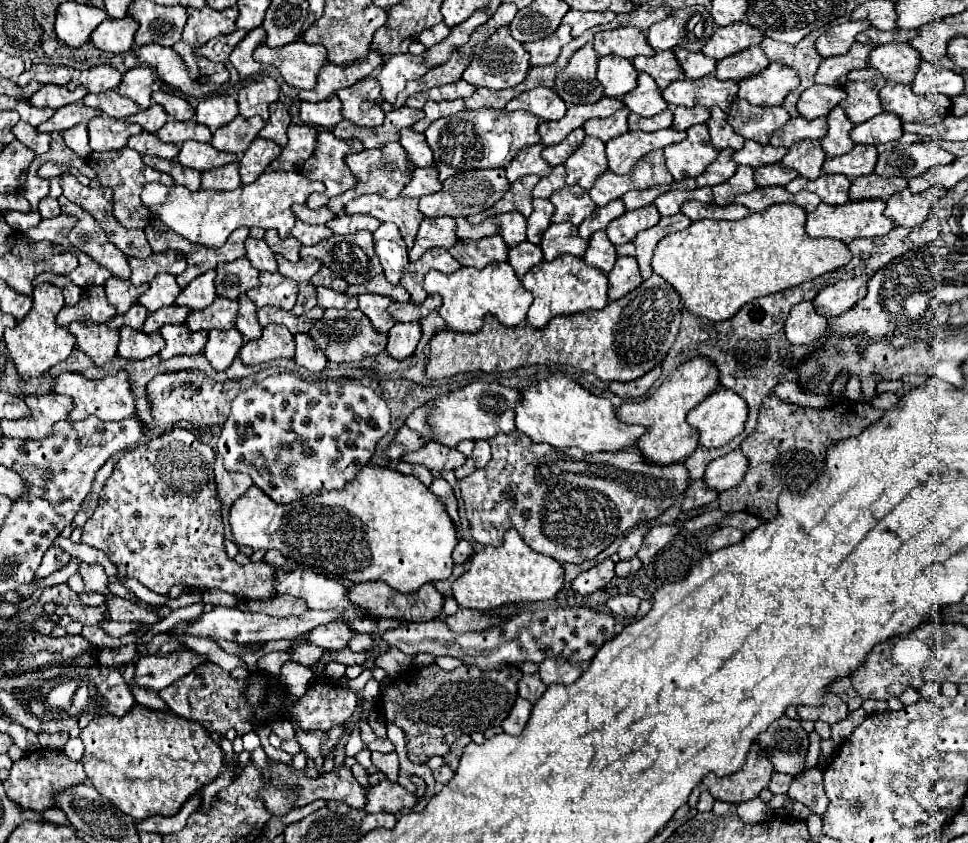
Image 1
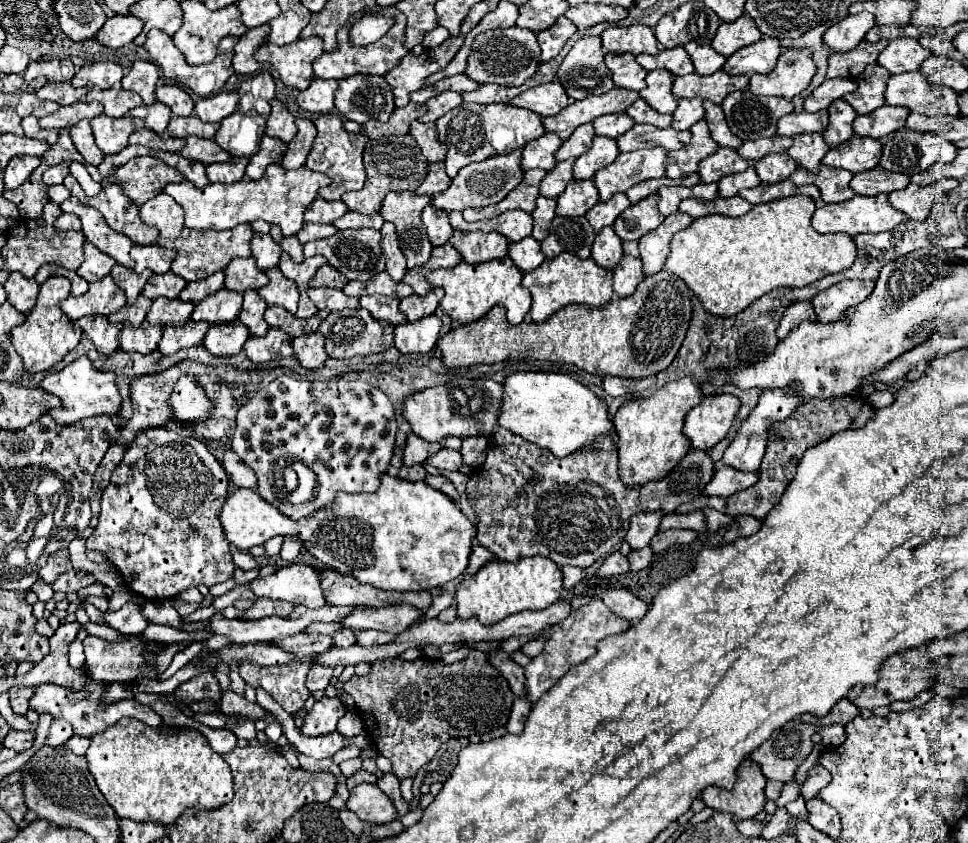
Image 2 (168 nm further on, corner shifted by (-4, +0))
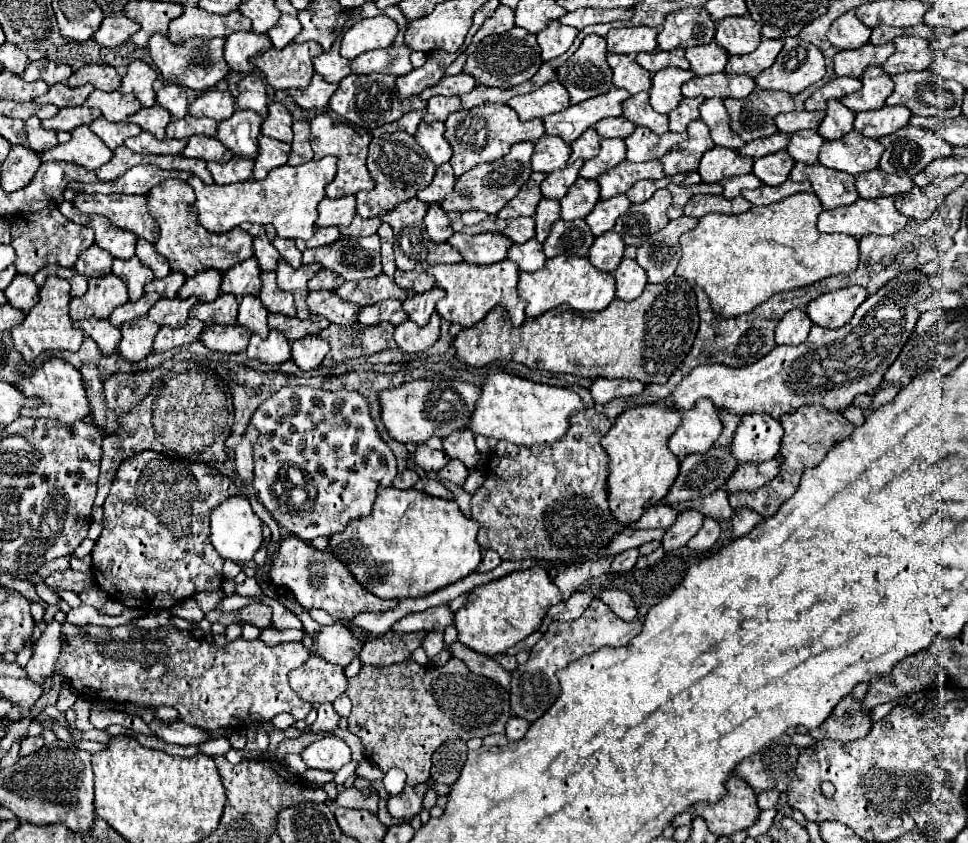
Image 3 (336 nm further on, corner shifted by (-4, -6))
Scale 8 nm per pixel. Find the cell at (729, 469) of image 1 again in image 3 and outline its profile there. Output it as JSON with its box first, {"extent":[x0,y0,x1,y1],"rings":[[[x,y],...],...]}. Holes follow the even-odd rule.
{"extent":[731,414,783,462],"rings":[[[747,414],[741,418],[739,428],[735,430],[731,450],[737,460],[741,462],[765,462],[777,456],[783,440],[783,428],[779,420],[769,418],[769,414]]]}

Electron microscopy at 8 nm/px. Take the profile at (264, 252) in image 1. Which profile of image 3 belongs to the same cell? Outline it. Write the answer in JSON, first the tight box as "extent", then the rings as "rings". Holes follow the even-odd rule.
{"extent":[253,234,279,270],"rings":[[[259,234],[253,238],[253,248],[255,248],[255,258],[259,260],[261,270],[275,270],[277,268],[277,260],[279,260],[279,252],[275,250],[275,246],[269,242],[269,238],[265,234]]]}

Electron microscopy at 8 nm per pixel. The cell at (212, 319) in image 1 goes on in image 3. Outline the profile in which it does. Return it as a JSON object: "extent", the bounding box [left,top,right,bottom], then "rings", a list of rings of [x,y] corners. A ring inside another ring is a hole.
{"extent":[189,294,239,326],"rings":[[[219,294],[213,302],[199,302],[191,308],[189,316],[199,318],[201,322],[209,324],[221,324],[221,326],[233,326],[237,324],[237,308],[239,302],[233,294]]]}

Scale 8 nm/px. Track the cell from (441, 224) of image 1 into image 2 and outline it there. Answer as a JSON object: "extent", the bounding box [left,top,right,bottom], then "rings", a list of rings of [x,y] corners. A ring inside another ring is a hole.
{"extent":[421,206,453,246],"rings":[[[427,206],[421,214],[421,220],[427,228],[427,236],[433,246],[441,246],[441,244],[449,242],[453,228],[449,224],[449,214],[445,210],[437,210],[433,206]]]}

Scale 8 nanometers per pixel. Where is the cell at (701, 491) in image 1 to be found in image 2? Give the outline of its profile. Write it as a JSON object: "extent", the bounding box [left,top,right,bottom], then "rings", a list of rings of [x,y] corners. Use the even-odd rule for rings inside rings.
{"extent":[703,464,757,498],"rings":[[[719,464],[719,470],[715,470],[713,480],[703,488],[703,496],[721,496],[729,498],[731,494],[745,490],[757,482],[757,474],[739,472],[735,468],[729,468],[725,464]]]}

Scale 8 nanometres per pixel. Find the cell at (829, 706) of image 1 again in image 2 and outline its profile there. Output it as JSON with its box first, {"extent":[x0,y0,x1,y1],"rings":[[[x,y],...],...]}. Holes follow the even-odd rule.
{"extent":[801,698,859,726],"rings":[[[843,698],[843,700],[839,700],[839,702],[831,708],[831,712],[829,712],[827,716],[817,718],[817,716],[811,716],[811,714],[803,714],[801,720],[803,720],[803,722],[809,722],[809,724],[815,724],[815,726],[825,726],[825,724],[835,724],[835,722],[837,722],[837,724],[847,724],[847,722],[851,722],[857,714],[859,714],[859,710],[855,708],[855,704],[849,702],[847,698]]]}

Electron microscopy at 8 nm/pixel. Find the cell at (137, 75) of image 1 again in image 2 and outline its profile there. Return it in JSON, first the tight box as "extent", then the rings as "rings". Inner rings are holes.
{"extent":[121,62,159,104],"rings":[[[135,62],[129,70],[129,74],[121,80],[123,90],[137,92],[145,104],[155,102],[155,86],[159,80],[159,70],[153,62]]]}

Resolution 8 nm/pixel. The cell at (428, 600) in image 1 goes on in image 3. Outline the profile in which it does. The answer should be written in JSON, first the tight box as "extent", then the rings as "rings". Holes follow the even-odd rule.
{"extent":[269,536,397,620],"rings":[[[287,536],[279,542],[279,548],[275,550],[271,562],[269,562],[269,580],[279,586],[293,592],[297,602],[305,608],[321,608],[333,618],[345,618],[351,620],[361,612],[383,612],[397,606],[397,600],[381,600],[361,588],[353,574],[333,556],[329,550],[317,550],[299,536]]]}

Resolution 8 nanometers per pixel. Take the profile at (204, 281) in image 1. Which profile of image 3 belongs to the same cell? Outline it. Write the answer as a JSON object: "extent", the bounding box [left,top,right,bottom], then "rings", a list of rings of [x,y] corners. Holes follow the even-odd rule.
{"extent":[179,268,221,302],"rings":[[[209,268],[193,278],[187,278],[185,284],[179,288],[179,298],[185,300],[187,296],[197,296],[201,302],[213,302],[221,294],[219,286],[221,286],[221,272]]]}

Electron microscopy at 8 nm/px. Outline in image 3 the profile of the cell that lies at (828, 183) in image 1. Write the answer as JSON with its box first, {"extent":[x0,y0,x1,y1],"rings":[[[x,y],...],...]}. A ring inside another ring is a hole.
{"extent":[791,162,859,210],"rings":[[[797,162],[795,168],[791,170],[791,180],[795,180],[795,182],[809,180],[813,184],[815,194],[823,202],[823,208],[827,208],[827,210],[837,208],[837,206],[849,206],[859,198],[857,192],[855,192],[855,176],[851,176],[847,172],[839,172],[839,170],[829,170],[821,164],[801,164],[801,162]]]}

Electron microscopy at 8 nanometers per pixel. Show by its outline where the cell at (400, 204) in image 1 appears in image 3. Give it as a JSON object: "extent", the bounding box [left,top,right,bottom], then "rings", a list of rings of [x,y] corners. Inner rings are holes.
{"extent":[381,198,429,270],"rings":[[[409,198],[381,216],[381,220],[391,224],[395,232],[393,250],[399,270],[413,270],[417,262],[423,262],[427,258],[429,236],[423,222],[425,212],[425,202],[421,202],[419,198]]]}

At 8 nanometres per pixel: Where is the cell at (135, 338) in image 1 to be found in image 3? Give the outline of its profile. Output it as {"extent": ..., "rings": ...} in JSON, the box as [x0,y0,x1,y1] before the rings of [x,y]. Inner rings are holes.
{"extent":[119,316,159,362],"rings":[[[141,316],[137,320],[129,320],[121,326],[121,342],[119,342],[119,354],[129,362],[139,362],[147,354],[151,354],[151,344],[157,334],[159,326],[147,320],[147,316]]]}

